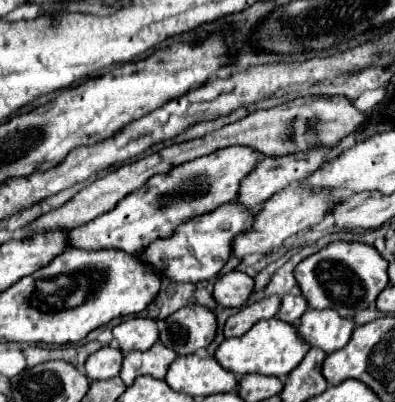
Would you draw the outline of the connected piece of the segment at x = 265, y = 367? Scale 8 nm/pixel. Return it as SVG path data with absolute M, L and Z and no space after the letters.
M272 317L266 321L258 321L242 337L226 339L218 347L216 359L220 361L222 367L236 373L238 377L248 375L248 373L260 373L260 375L274 375L274 377L284 379L292 369L298 367L298 363L304 359L308 349L310 349L310 345L298 335L298 329L292 323L286 323L278 317Z

